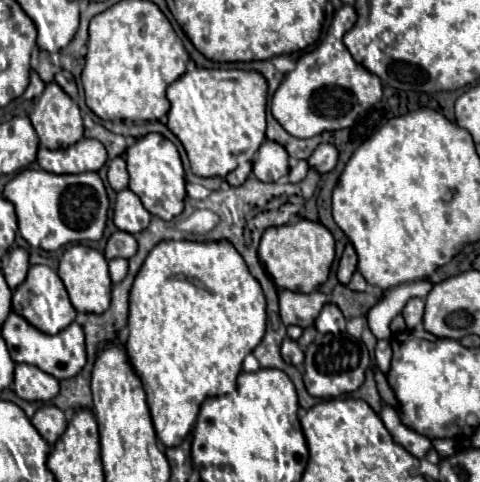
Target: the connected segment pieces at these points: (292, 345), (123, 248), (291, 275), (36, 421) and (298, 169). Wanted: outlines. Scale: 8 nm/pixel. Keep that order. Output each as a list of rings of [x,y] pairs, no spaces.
[[[284,338],[284,342],[282,342],[282,358],[288,364],[300,366],[304,362],[304,352],[300,350],[300,346],[292,338]]]
[[[114,232],[110,238],[108,238],[108,244],[106,244],[106,250],[104,250],[104,256],[106,260],[112,260],[112,258],[132,258],[138,250],[138,244],[136,244],[136,238],[128,232]]]
[[[298,220],[296,224],[268,228],[262,234],[258,258],[276,286],[292,292],[314,292],[330,274],[330,266],[334,262],[334,238],[320,222]]]
[[[44,404],[42,408],[36,410],[36,414],[32,416],[32,424],[34,428],[42,434],[42,438],[52,446],[58,436],[62,436],[62,432],[66,430],[66,418],[64,412],[60,408],[56,408],[54,404]]]
[[[298,160],[298,162],[294,162],[292,166],[290,166],[290,174],[288,174],[288,180],[290,182],[300,182],[304,176],[306,176],[306,172],[308,172],[310,166],[306,160]]]

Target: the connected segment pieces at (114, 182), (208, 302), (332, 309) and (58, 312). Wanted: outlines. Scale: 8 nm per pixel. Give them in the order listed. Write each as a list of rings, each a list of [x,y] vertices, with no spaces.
[[[122,156],[108,162],[108,182],[110,182],[112,190],[116,190],[116,192],[120,192],[128,186],[128,172],[126,172],[126,162]]]
[[[166,240],[162,244],[156,244],[152,248],[152,252],[148,254],[148,258],[144,260],[132,292],[130,292],[130,316],[128,316],[128,340],[126,340],[126,350],[130,356],[130,362],[134,364],[136,374],[142,378],[146,396],[148,396],[148,406],[150,406],[150,414],[152,414],[152,422],[156,428],[156,436],[164,442],[164,446],[178,446],[184,436],[192,430],[200,404],[208,398],[208,396],[222,396],[222,394],[230,394],[236,388],[236,376],[242,368],[242,360],[246,354],[250,354],[262,340],[266,332],[266,298],[264,292],[258,284],[258,280],[254,280],[254,276],[250,274],[250,270],[246,268],[246,262],[242,260],[242,256],[238,256],[238,250],[228,242],[228,240],[216,240],[216,242],[190,242],[190,240]]]
[[[326,304],[318,318],[314,320],[314,326],[320,334],[340,334],[346,330],[346,318],[342,316],[338,306]]]
[[[42,264],[30,266],[28,278],[12,294],[12,308],[16,314],[24,316],[32,326],[36,326],[38,330],[42,330],[46,334],[58,334],[60,330],[70,326],[76,318],[76,310],[70,304],[68,292],[66,292],[60,276],[56,274],[56,270],[42,266]]]

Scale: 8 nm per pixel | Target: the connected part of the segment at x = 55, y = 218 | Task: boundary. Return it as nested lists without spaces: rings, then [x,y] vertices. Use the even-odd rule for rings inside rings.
[[[22,170],[4,188],[4,198],[16,206],[18,232],[34,248],[46,252],[84,240],[100,240],[106,216],[108,196],[96,172],[52,174],[46,170]]]

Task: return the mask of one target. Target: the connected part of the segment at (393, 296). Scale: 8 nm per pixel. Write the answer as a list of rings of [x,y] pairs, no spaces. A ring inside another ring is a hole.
[[[422,280],[422,282],[412,282],[412,284],[400,284],[394,286],[390,290],[386,290],[380,298],[380,302],[370,308],[370,312],[366,314],[368,318],[368,326],[372,330],[372,334],[380,340],[380,338],[390,338],[390,322],[394,316],[398,316],[406,304],[406,300],[418,296],[418,298],[426,298],[428,292],[432,290],[432,284]]]

